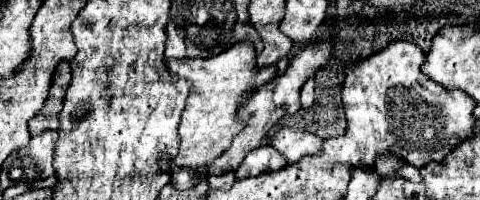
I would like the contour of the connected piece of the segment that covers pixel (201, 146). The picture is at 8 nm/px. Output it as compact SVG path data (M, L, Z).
M241 41L223 51L221 55L209 59L169 59L167 67L193 83L187 97L187 105L179 123L179 155L175 163L179 167L197 169L219 157L233 141L233 137L243 129L243 121L237 117L239 99L243 93L265 85L277 75L277 67L257 67L255 47L251 41Z

